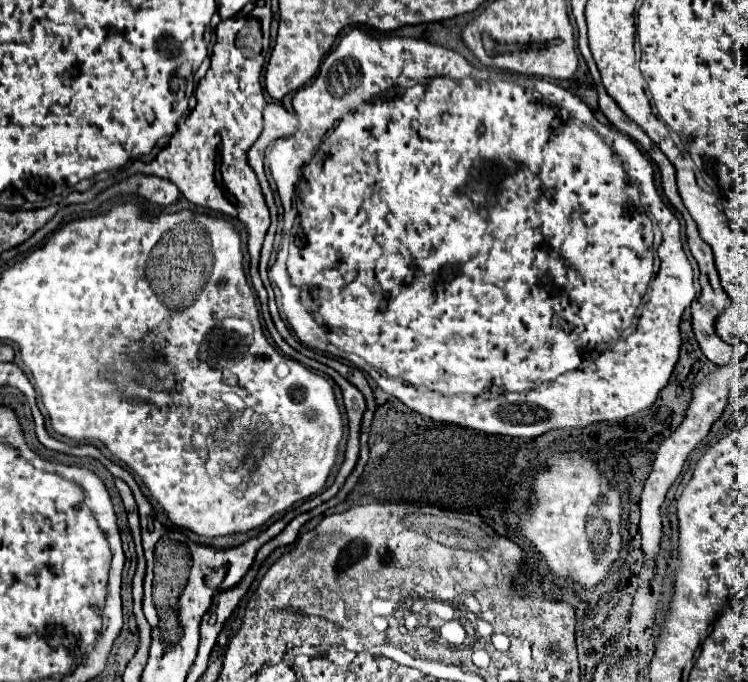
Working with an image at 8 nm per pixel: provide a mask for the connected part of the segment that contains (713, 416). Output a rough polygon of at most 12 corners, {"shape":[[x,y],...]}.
{"shape":[[722,368],[694,388],[684,422],[658,448],[640,498],[642,582],[654,580],[660,508],[688,454],[726,406]]}

